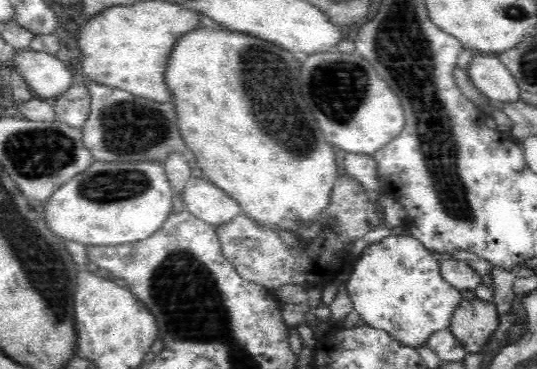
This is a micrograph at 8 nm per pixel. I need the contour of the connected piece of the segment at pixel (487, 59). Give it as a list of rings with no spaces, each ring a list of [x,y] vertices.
[[[494,53],[473,56],[467,67],[467,75],[475,89],[495,101],[518,99],[518,89],[505,66],[497,60]]]

